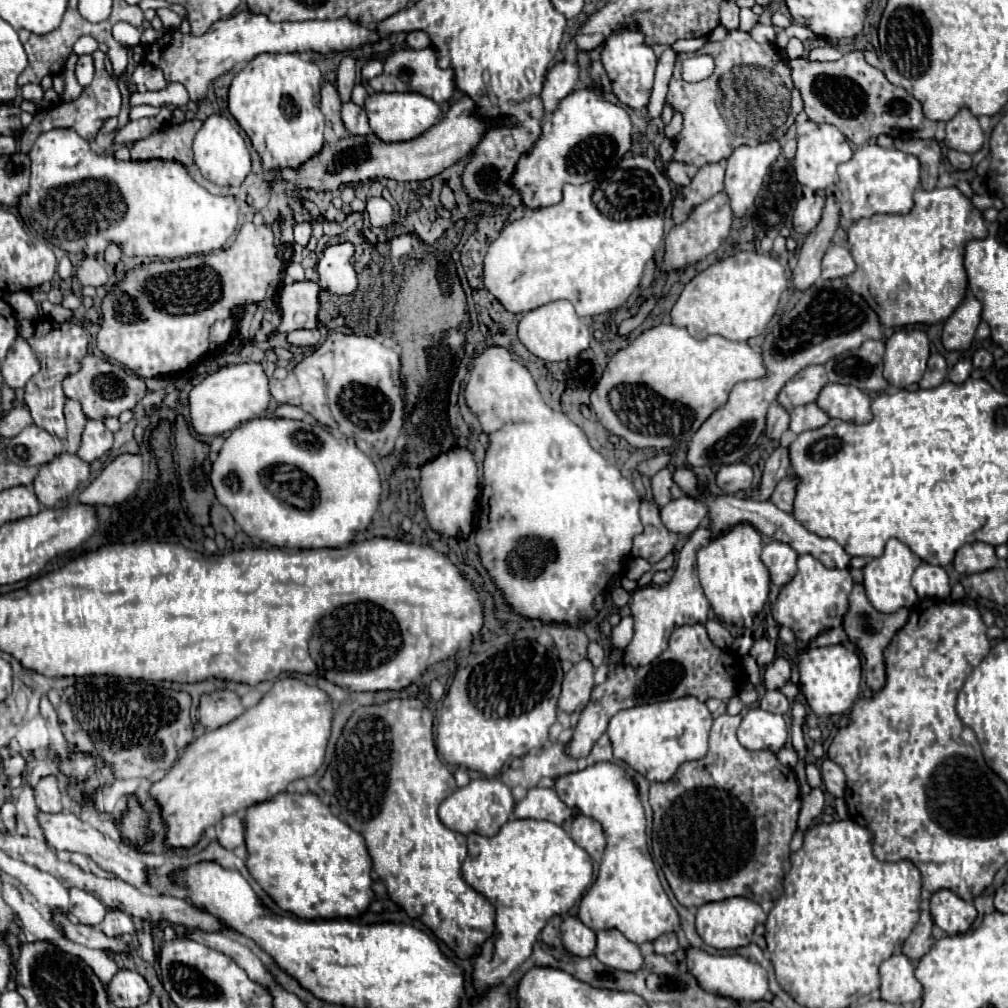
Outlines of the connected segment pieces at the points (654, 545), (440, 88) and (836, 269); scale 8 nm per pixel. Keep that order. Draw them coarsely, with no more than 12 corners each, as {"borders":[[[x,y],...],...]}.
{"borders":[[[642,500],[644,532],[632,556],[656,564],[676,550],[680,536],[664,528],[660,510]],[[432,48],[398,50],[368,82],[376,92],[416,92],[442,104],[452,70]],[[830,246],[822,278],[846,278],[856,270],[848,248]]]}

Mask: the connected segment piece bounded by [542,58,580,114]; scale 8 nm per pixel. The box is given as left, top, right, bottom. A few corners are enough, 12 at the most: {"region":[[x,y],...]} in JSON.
{"region":[[562,58],[546,76],[542,90],[544,112],[578,84],[578,62]]}

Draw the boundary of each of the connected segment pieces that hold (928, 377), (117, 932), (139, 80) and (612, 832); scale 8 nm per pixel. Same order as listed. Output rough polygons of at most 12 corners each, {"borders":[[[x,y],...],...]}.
{"borders":[[[932,354],[920,388],[940,386],[948,378],[944,358]],[[108,910],[98,924],[106,936],[140,934],[128,914]],[[140,64],[130,92],[164,90],[168,82],[152,64]],[[610,762],[556,780],[606,850],[578,918],[634,944],[680,930],[646,846],[632,776]]]}

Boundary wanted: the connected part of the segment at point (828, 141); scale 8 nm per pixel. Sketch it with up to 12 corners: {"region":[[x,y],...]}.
{"region":[[800,124],[796,180],[812,190],[836,182],[852,156],[830,124]]}

